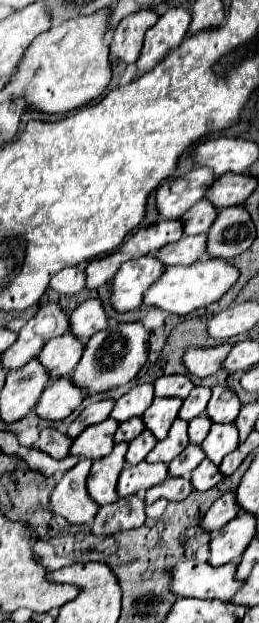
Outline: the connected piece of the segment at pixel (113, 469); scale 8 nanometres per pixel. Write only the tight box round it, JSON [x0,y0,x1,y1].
[87,443,129,505]

